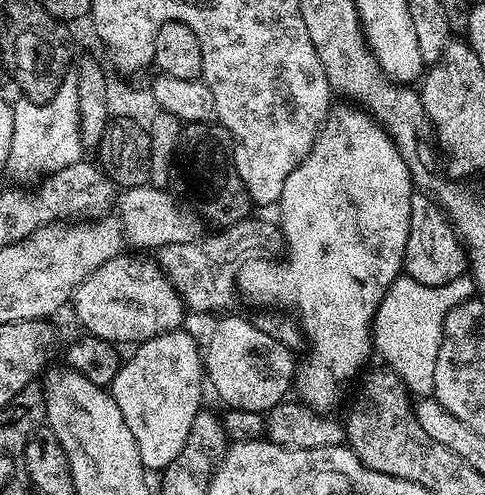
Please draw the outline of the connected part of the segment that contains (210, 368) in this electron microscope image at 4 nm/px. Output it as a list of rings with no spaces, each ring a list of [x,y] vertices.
[[[224,318],[216,326],[216,331],[208,338],[208,346],[203,347],[202,361],[207,385],[225,402],[224,406],[234,410],[249,410],[255,414],[273,410],[279,402],[289,397],[298,362],[293,351],[275,339],[267,330],[260,329],[255,321],[246,322],[242,318]]]

